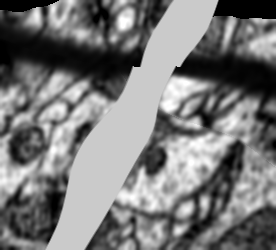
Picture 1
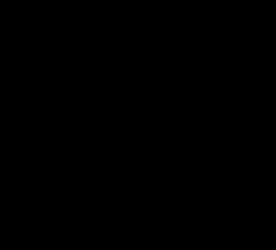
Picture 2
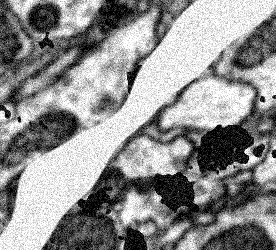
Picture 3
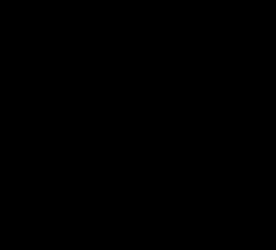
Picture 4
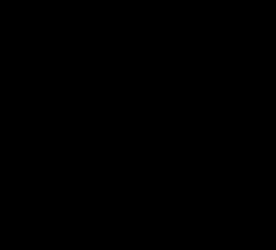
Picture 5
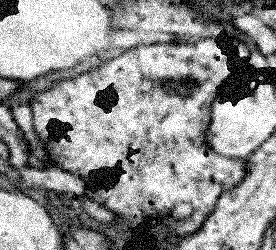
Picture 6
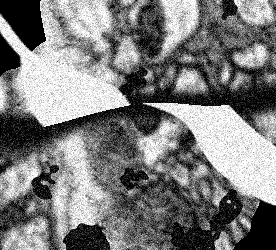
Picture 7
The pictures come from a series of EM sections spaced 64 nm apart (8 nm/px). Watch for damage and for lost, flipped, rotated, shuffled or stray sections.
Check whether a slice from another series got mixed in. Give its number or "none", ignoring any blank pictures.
6

